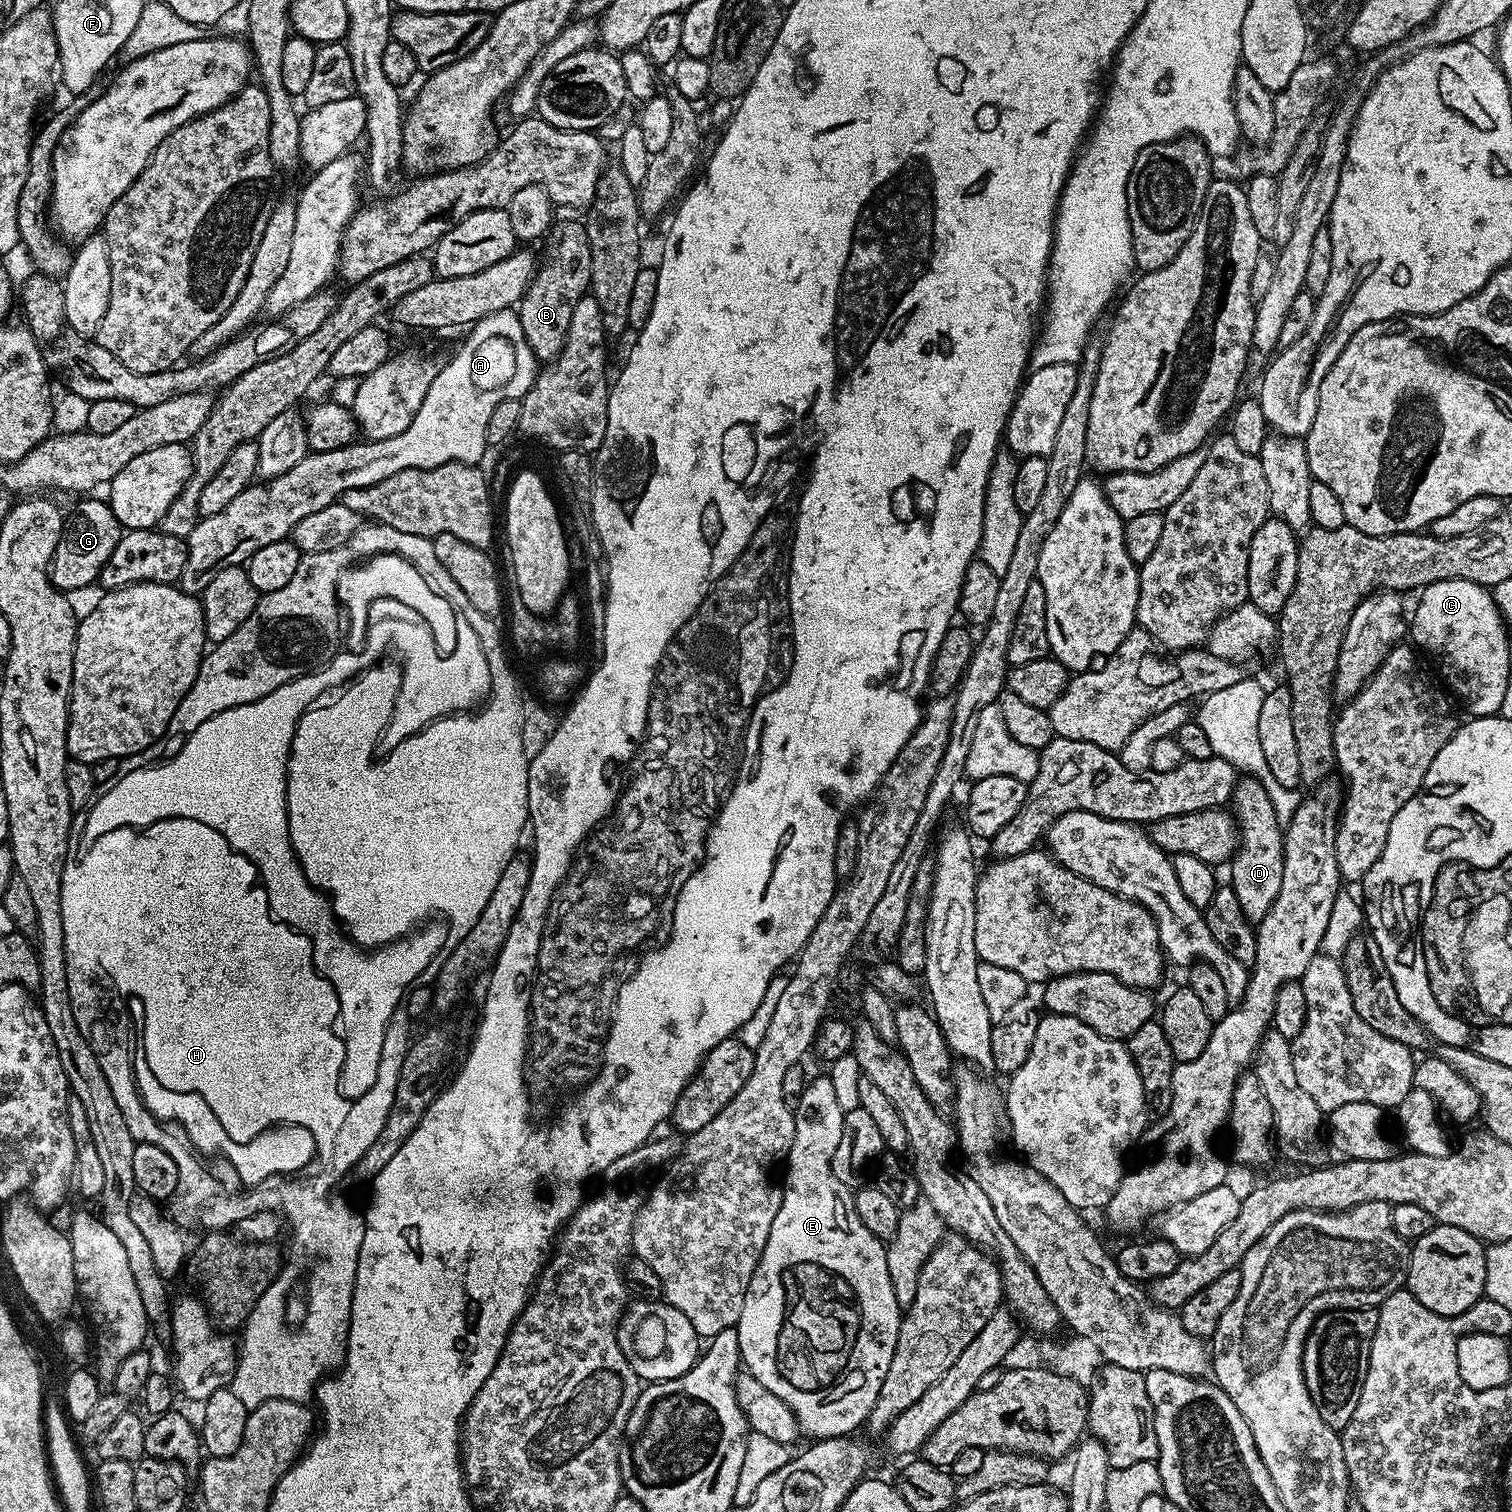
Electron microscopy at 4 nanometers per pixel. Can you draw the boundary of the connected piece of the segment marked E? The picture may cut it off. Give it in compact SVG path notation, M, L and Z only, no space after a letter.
M828 1074L813 1080L811 1077L805 1083L802 1098L794 1110L794 1142L786 1157L788 1169L784 1180L782 1176L782 1206L774 1218L774 1226L770 1226L770 1238L766 1238L762 1258L746 1290L740 1321L734 1329L743 1367L766 1390L778 1394L794 1410L801 1433L816 1440L848 1436L867 1421L878 1390L886 1382L886 1370L890 1370L898 1346L902 1319L894 1286L890 1286L885 1241L862 1226L862 1218L858 1218L854 1206L853 1189L834 1178L832 1155L838 1142L842 1142L844 1113Z

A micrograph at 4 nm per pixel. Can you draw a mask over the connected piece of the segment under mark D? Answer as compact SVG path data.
M1240 778L1232 792L1230 811L1236 817L1236 827L1240 830L1240 847L1230 861L1232 880L1230 887L1238 894L1242 914L1253 922L1266 918L1274 898L1282 890L1284 873L1285 829L1278 824L1274 805L1260 782L1255 778Z

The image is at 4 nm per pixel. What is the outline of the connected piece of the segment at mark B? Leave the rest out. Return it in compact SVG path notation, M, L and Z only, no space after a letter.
M564 220L559 224L560 221L550 232L553 248L548 261L545 264L543 261L537 267L528 293L518 304L522 332L526 334L526 342L530 342L530 350L540 362L555 360L564 349L574 306L578 306L583 296L589 295L592 286L592 259L587 227L576 220Z

